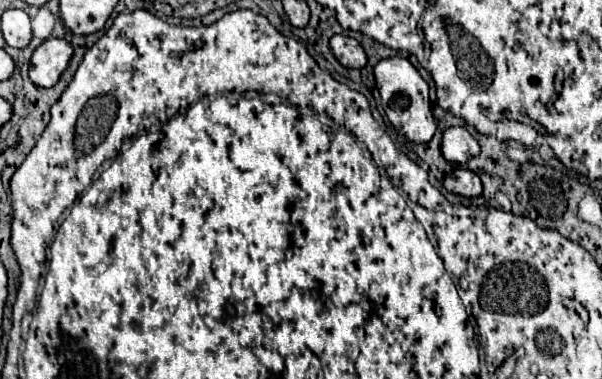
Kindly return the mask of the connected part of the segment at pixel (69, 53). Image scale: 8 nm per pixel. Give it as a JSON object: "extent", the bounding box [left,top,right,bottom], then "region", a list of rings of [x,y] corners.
{"extent":[29,38,73,88],"region":[[[47,38],[33,52],[29,78],[39,86],[49,88],[67,70],[71,58],[73,58],[73,46],[65,38]]]}

